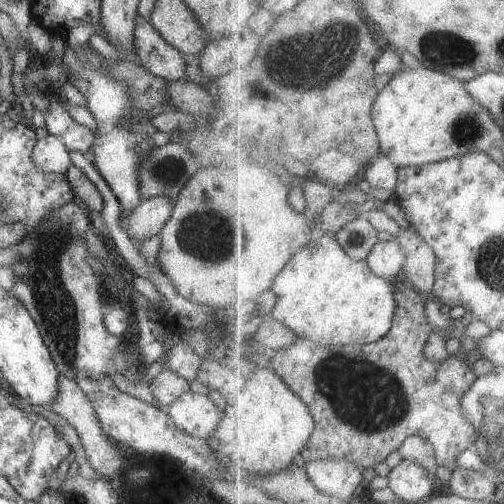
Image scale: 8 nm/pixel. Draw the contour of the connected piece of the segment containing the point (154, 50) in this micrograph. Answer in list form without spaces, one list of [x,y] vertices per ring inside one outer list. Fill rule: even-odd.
[[[138,15],[134,29],[136,38],[136,54],[140,58],[138,66],[141,66],[146,72],[161,76],[168,81],[184,81],[186,80],[186,64],[179,49],[171,47],[158,34],[158,31],[149,23],[148,19]]]

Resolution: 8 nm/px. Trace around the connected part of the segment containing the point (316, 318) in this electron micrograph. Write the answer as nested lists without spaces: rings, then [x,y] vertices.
[[[319,234],[314,240],[297,252],[288,266],[278,274],[274,292],[278,302],[270,309],[268,316],[294,329],[302,339],[312,339],[319,345],[367,345],[382,340],[396,322],[397,302],[395,282],[377,275],[368,261],[358,261],[349,255],[337,235]]]

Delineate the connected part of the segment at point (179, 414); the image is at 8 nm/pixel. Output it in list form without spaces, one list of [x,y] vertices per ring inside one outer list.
[[[188,390],[165,411],[182,432],[208,440],[220,422],[222,403],[220,395],[209,397]]]

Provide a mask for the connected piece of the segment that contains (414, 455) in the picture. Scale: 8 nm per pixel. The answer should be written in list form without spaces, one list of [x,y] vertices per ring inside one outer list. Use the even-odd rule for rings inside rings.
[[[418,435],[410,437],[401,448],[400,454],[404,460],[420,463],[429,470],[433,481],[436,483],[436,494],[447,490],[447,487],[438,479],[438,466],[440,464],[437,448],[431,440]]]

